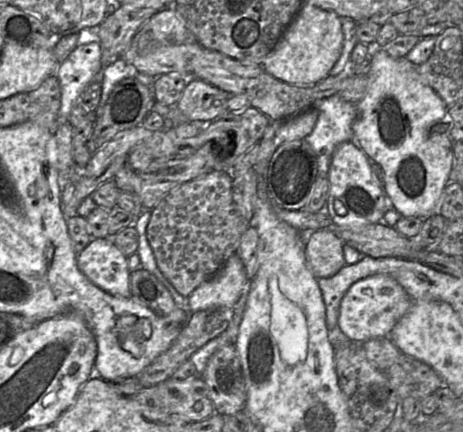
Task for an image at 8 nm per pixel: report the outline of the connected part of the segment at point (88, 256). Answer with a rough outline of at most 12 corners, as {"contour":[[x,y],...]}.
{"contour":[[92,239],[79,270],[109,294],[131,297],[127,257]]}

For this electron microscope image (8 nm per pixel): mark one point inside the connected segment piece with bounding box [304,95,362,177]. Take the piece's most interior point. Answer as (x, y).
(335, 118)

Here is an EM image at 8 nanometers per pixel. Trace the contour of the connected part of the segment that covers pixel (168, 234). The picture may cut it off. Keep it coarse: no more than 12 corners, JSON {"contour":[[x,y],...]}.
{"contour":[[207,174],[151,211],[147,239],[184,298],[233,255],[249,222],[232,177]]}

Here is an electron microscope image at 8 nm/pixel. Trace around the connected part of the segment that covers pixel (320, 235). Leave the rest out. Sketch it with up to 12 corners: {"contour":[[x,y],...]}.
{"contour":[[334,229],[306,240],[308,267],[329,278],[346,265],[343,241]]}

